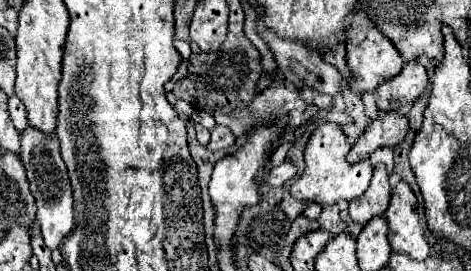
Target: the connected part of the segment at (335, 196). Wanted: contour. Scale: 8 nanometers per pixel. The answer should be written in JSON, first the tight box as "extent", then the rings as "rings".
{"extent":[290,124,372,204],"rings":[[[320,124],[306,148],[304,148],[304,162],[306,162],[306,170],[304,174],[300,176],[300,180],[296,180],[290,188],[290,194],[296,198],[296,200],[302,200],[302,202],[318,202],[318,204],[336,204],[340,200],[354,200],[354,198],[360,198],[368,184],[370,184],[370,178],[372,178],[372,166],[370,166],[370,160],[360,160],[358,164],[350,164],[346,160],[346,154],[350,152],[350,142],[348,138],[344,136],[342,128],[336,126],[336,124]]]}

